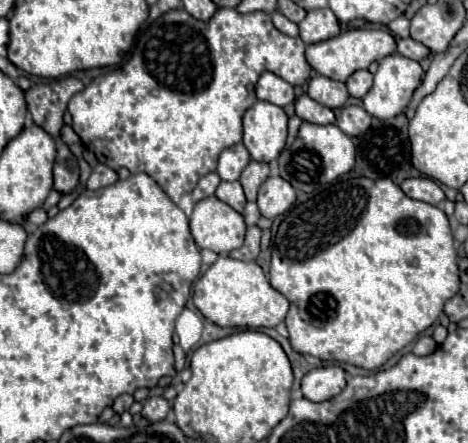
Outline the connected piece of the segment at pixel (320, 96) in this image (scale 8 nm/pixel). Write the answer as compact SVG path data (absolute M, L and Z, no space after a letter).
M317 75L313 79L309 79L309 87L307 87L307 95L311 99L315 99L321 105L327 105L331 109L343 107L345 101L349 99L347 87L341 81L333 81L329 77Z

